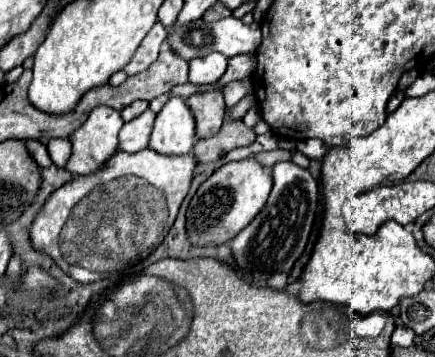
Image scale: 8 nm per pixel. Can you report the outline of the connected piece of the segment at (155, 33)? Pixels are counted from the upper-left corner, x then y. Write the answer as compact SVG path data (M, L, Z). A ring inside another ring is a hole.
M156 23L150 33L142 39L140 47L136 49L132 61L126 65L126 73L128 75L138 75L142 71L146 71L156 59L158 59L158 53L160 53L160 45L162 41L166 39L166 29L160 27L160 23Z

